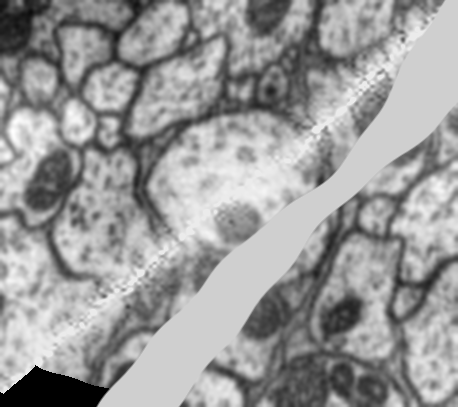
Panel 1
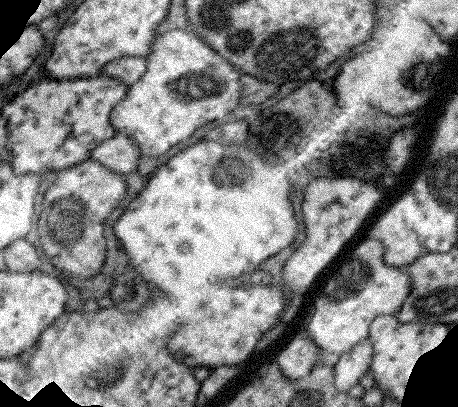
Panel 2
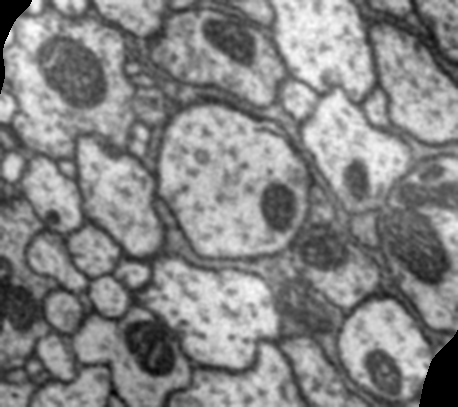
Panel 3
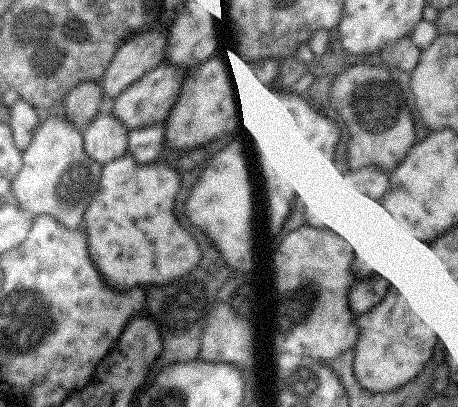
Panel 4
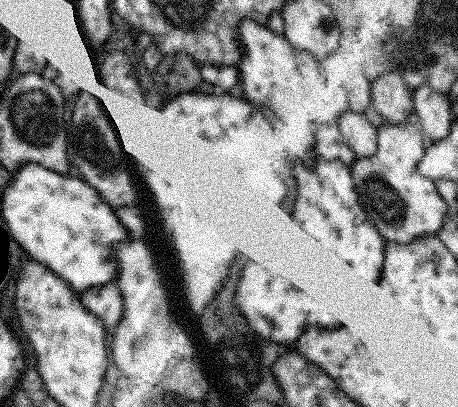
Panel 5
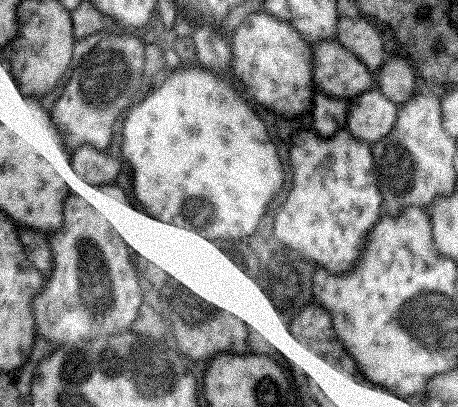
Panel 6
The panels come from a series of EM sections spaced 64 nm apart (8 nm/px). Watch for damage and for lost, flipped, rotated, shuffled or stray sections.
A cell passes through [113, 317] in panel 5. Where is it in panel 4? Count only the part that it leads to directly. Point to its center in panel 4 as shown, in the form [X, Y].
[367, 293]

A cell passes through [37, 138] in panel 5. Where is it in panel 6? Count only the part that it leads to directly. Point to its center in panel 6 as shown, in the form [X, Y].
[42, 51]

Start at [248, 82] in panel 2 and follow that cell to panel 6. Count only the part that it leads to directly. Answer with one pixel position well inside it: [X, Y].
[147, 323]

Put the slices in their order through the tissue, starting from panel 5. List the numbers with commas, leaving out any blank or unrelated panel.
5, 3, 1, 2, 4, 6

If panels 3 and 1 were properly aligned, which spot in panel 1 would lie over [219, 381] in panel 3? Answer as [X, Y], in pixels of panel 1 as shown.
[35, 256]

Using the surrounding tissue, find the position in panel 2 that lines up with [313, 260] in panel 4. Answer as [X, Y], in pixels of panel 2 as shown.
[143, 122]

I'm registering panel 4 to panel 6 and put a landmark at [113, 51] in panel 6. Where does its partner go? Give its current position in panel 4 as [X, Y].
[373, 78]

